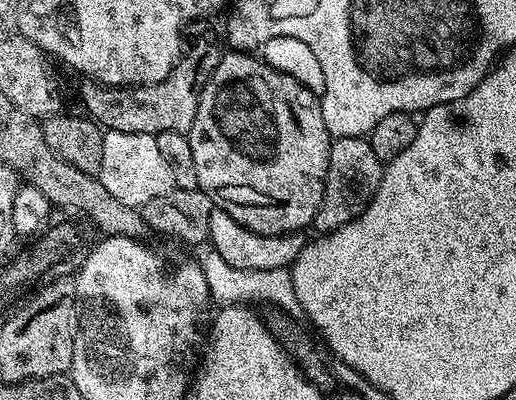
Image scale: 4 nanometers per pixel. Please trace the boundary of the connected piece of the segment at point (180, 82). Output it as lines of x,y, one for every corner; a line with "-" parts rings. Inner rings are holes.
198,54
196,58
186,60
182,67
174,68
168,74
169,82
131,86
96,86
91,82
83,82
79,88
79,96
83,99
86,115
94,120
100,128
112,132
132,132
133,134
149,134
156,137
159,132
177,131
188,133
193,126
193,118
197,118
197,106
211,77
216,61
206,55
-
205,62
205,72
197,72
199,64
-
193,70
193,80
187,74

